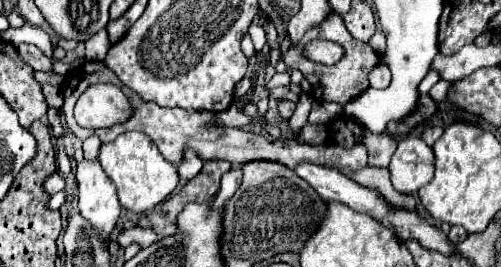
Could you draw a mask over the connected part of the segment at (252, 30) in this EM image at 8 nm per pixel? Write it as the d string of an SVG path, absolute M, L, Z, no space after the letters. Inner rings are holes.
M253 23L253 25L249 27L249 35L251 35L251 39L253 39L255 51L261 53L261 49L263 49L265 43L267 43L267 41L265 41L265 29L263 29L261 25L255 25L255 23Z

